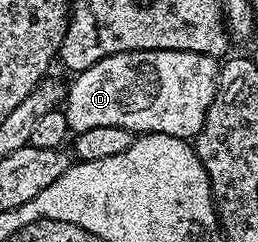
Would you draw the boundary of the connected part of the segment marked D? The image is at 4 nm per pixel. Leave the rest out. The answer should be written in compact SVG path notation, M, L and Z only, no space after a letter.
M136 50L107 56L68 83L63 103L67 124L73 132L111 124L111 128L196 139L217 91L218 73L218 59L199 52Z

